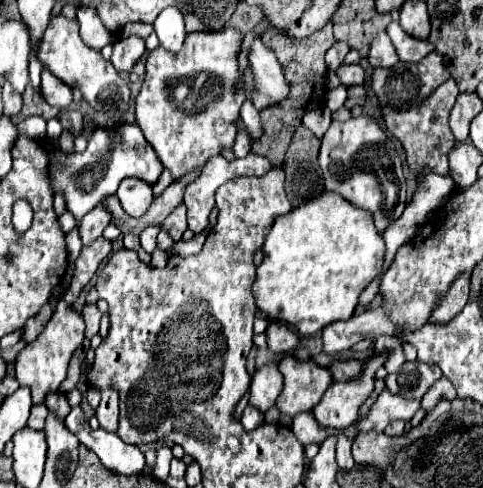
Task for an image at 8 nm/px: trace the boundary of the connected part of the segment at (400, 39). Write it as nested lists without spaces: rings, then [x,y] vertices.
[[[396,19],[386,27],[386,33],[398,53],[398,59],[404,63],[418,63],[420,59],[424,59],[432,51],[426,45],[426,41],[418,41],[414,37],[410,37],[408,33],[404,33]]]

